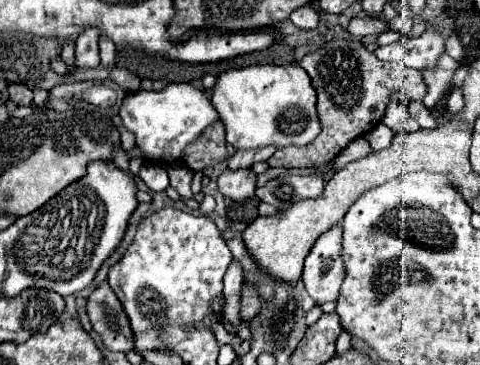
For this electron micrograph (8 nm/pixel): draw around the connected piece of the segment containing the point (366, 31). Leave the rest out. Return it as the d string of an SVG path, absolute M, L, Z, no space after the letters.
M353 17L349 23L349 33L355 37L365 37L365 35L381 35L389 29L391 25L385 19L375 19L375 17Z

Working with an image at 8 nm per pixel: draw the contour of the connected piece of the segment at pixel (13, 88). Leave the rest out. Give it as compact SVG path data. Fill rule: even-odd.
M9 85L9 101L15 105L31 105L33 103L33 91L25 85Z

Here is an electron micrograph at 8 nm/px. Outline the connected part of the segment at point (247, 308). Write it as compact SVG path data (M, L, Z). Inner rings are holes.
M243 285L243 299L241 299L241 317L243 317L243 321L249 321L251 317L255 317L259 307L261 307L259 297L247 285Z

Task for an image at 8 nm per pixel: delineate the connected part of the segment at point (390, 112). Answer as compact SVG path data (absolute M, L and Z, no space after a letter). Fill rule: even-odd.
M403 93L393 95L393 97L391 97L391 103L387 105L387 111L385 111L383 119L381 119L387 127L391 127L391 129L395 131L395 135L411 133L411 129L409 129L407 103L409 103L409 99L407 99Z

